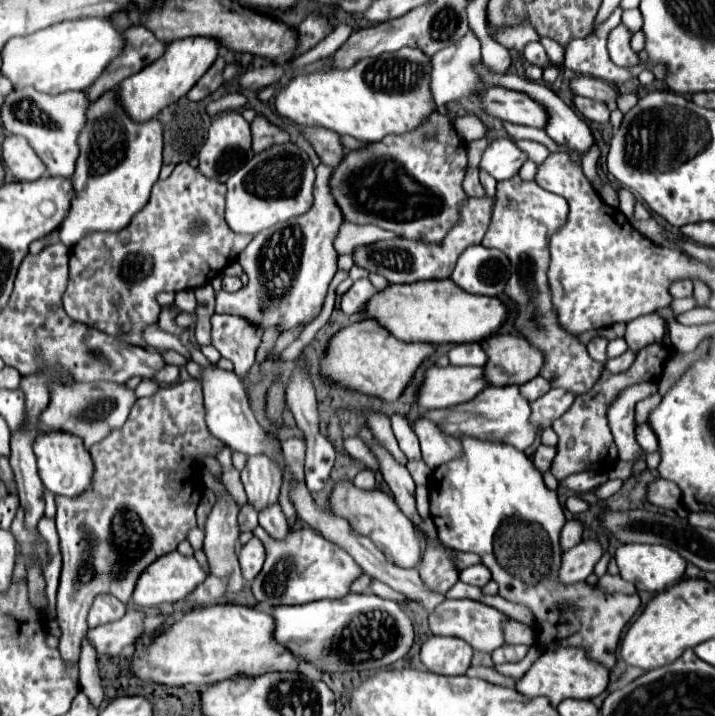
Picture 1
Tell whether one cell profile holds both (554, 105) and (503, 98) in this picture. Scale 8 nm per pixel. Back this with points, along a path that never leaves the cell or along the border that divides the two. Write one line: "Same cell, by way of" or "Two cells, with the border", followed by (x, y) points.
Two cells, with the border (488, 86), (496, 85), (526, 93), (528, 96), (531, 96), (531, 99), (546, 107), (548, 119), (545, 129)

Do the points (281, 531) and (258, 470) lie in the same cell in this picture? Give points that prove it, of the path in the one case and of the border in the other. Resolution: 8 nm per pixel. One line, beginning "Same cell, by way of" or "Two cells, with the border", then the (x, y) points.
Two cells, with the border (258, 511), (263, 511), (265, 507), (269, 507), (269, 505), (275, 503), (279, 503)

